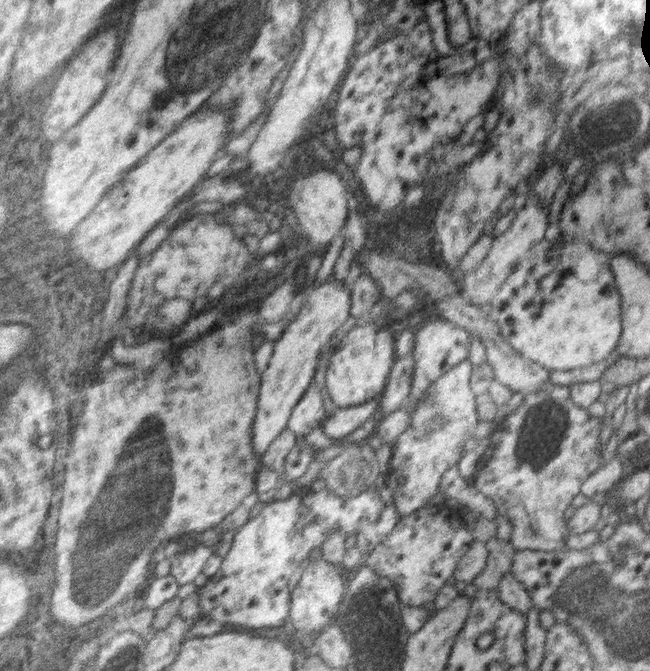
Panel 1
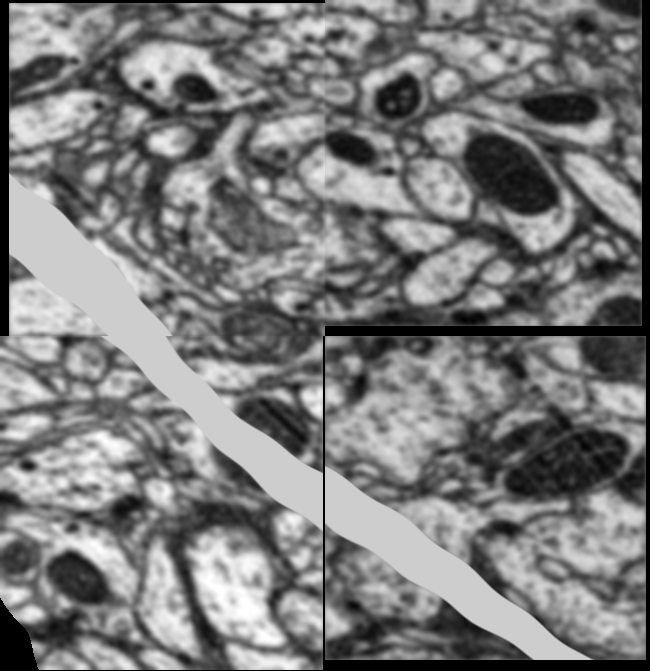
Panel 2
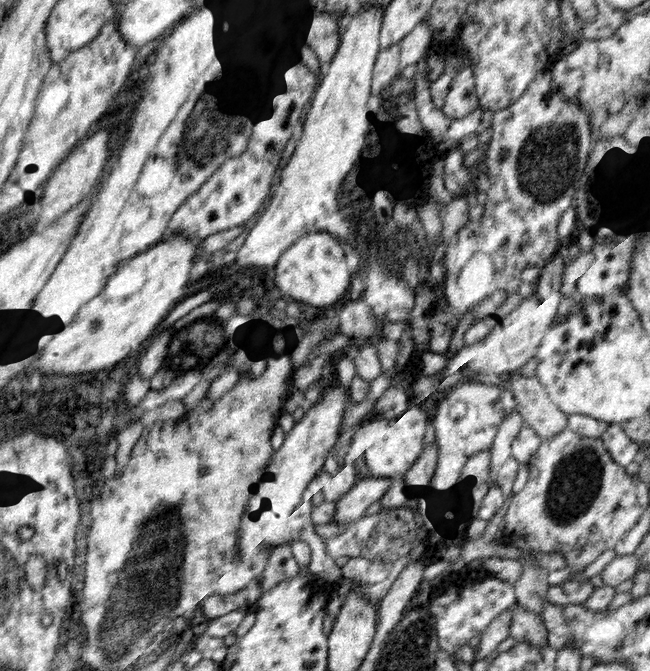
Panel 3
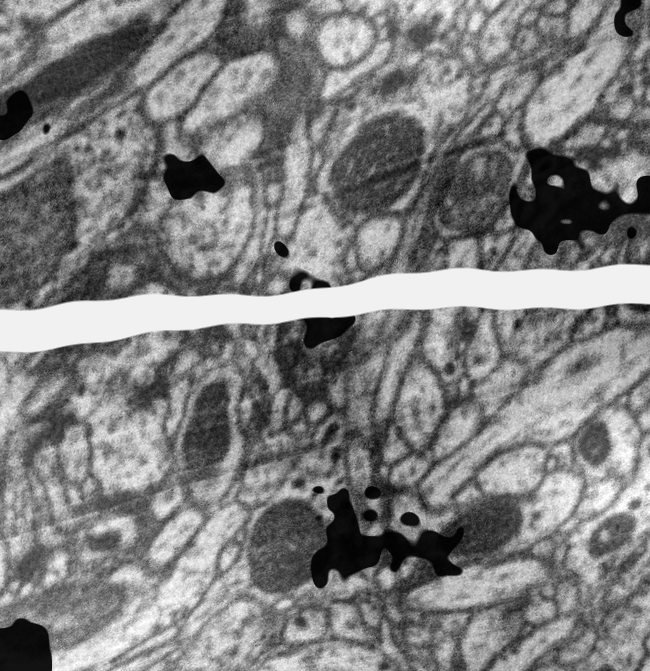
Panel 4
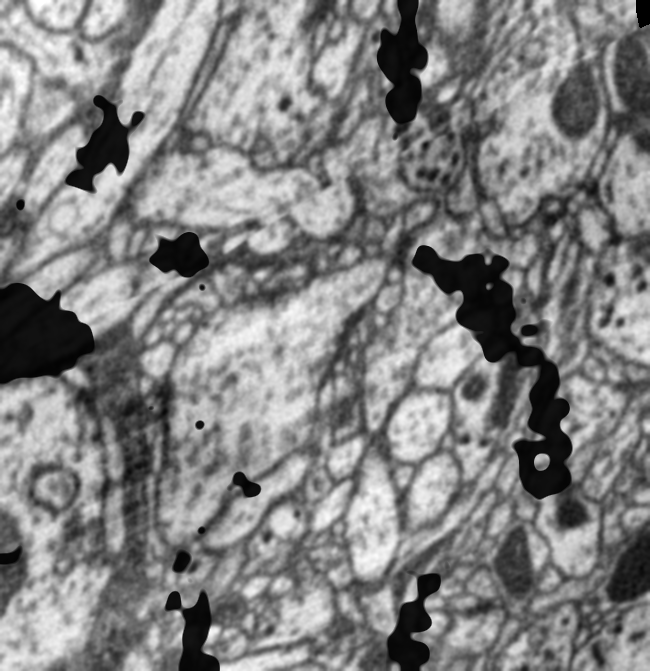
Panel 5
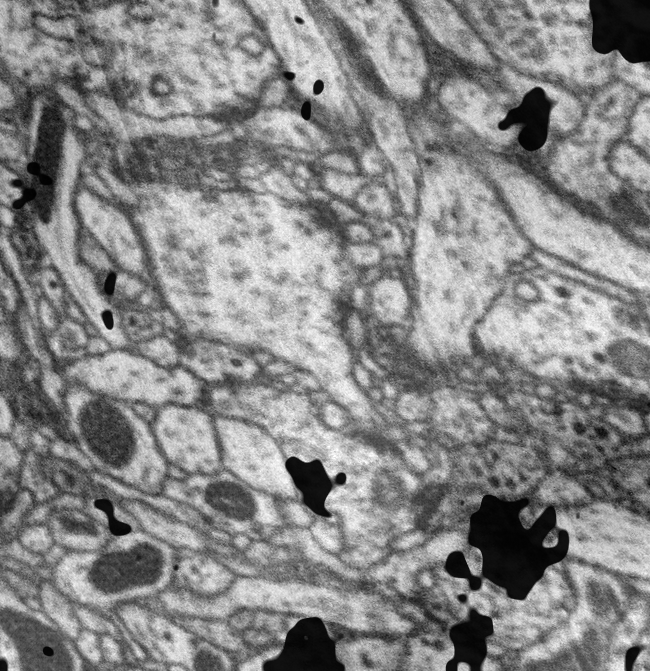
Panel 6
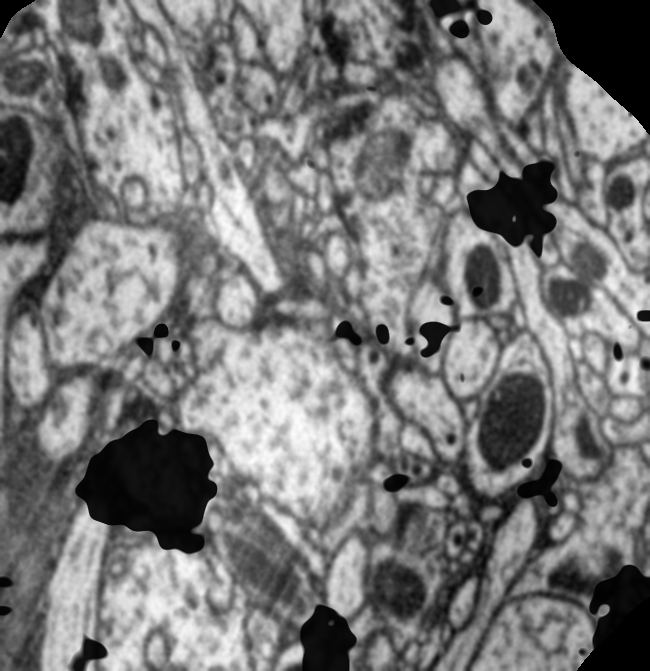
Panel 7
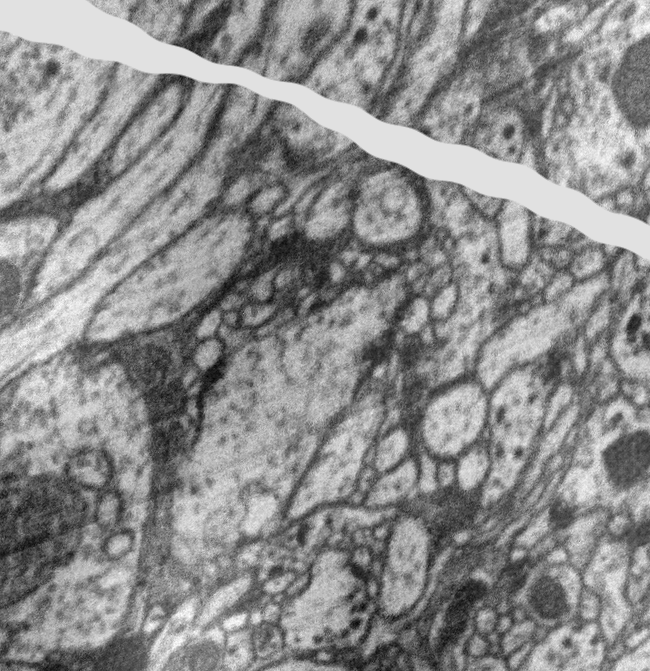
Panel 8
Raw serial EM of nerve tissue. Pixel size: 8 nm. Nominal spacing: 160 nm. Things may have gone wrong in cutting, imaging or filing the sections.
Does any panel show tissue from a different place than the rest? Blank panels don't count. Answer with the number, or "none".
none

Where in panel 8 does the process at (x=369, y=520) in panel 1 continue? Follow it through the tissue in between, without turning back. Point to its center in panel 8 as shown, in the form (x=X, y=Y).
(x=334, y=613)

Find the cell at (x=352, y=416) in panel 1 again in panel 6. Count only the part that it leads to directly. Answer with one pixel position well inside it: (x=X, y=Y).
(x=57, y=156)

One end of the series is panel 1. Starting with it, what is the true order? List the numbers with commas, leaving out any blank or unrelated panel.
1, 3, 8, 5, 6, 7, 2, 4

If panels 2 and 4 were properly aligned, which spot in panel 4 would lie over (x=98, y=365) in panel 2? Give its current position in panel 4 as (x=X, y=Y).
(x=527, y=67)

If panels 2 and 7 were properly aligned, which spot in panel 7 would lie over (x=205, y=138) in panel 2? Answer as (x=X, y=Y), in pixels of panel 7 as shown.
(x=449, y=98)

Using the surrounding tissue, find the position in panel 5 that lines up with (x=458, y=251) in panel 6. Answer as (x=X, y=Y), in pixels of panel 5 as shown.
(x=191, y=187)

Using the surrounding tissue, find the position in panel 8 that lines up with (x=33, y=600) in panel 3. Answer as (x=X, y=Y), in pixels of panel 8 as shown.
(x=104, y=539)

